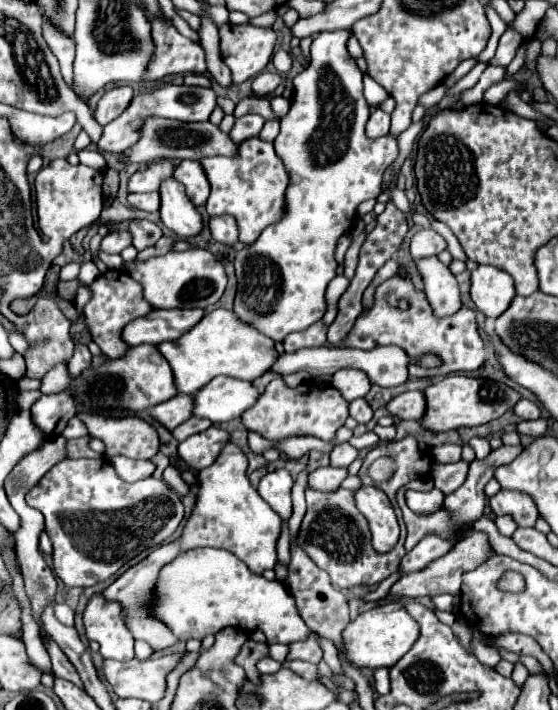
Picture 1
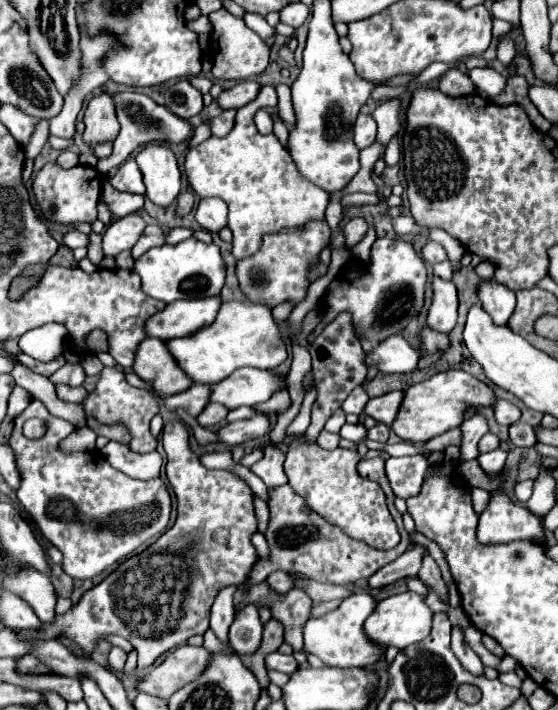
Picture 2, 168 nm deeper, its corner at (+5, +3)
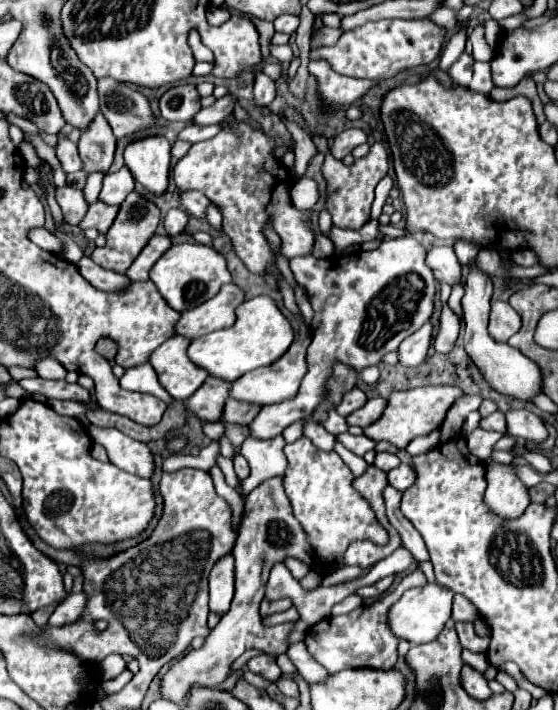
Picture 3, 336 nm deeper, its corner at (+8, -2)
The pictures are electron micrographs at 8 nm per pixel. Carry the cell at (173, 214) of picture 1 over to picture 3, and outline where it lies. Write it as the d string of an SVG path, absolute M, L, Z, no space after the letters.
M143 138L125 148L125 166L153 196L163 196L169 186L171 146L165 138Z

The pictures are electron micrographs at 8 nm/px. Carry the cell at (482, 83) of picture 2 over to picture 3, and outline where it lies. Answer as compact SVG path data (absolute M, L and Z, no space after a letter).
M463 54L451 68L449 68L449 76L461 84L461 86L469 86L471 82L471 64L473 64L473 58L469 54Z

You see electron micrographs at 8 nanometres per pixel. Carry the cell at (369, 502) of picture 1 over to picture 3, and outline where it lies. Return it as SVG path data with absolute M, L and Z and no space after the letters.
M303 436L285 446L285 456L289 462L283 476L285 494L323 564L335 564L347 546L357 540L371 540L379 546L389 542L387 530L377 520L371 504L353 488L353 474L335 452L323 452Z

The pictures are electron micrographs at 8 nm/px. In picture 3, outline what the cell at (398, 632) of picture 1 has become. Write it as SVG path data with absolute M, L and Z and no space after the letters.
M425 584L421 588L413 588L407 590L391 608L389 608L389 616L387 616L387 624L391 628L391 632L399 638L399 640L407 640L411 644L425 644L431 642L439 636L441 628L445 626L445 622L451 616L451 600L453 600L453 592L441 584Z

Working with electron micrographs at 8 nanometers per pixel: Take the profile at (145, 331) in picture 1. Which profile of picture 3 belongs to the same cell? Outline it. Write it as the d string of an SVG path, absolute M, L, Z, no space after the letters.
M225 284L217 296L201 306L181 312L175 324L175 334L183 338L201 338L213 330L233 324L235 308L243 302L243 292L235 284Z

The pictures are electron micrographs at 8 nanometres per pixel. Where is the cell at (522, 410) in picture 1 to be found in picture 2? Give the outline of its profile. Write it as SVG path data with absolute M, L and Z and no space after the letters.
M496 401L494 403L494 417L500 425L512 425L520 419L520 409L516 405L512 405L510 401Z

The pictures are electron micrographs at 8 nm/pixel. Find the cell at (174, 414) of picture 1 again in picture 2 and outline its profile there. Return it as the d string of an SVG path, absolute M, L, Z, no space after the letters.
M194 383L190 389L186 389L182 393L168 395L164 399L164 403L166 403L166 407L170 411L176 411L178 407L184 407L190 415L198 417L204 411L204 407L208 405L208 393L210 393L210 389L212 389L212 385L196 385Z

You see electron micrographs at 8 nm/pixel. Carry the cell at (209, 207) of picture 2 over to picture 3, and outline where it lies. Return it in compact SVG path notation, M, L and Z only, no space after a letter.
M183 192L181 194L181 208L191 214L197 220L205 220L205 212L209 208L209 198L205 198L205 194L201 192Z

